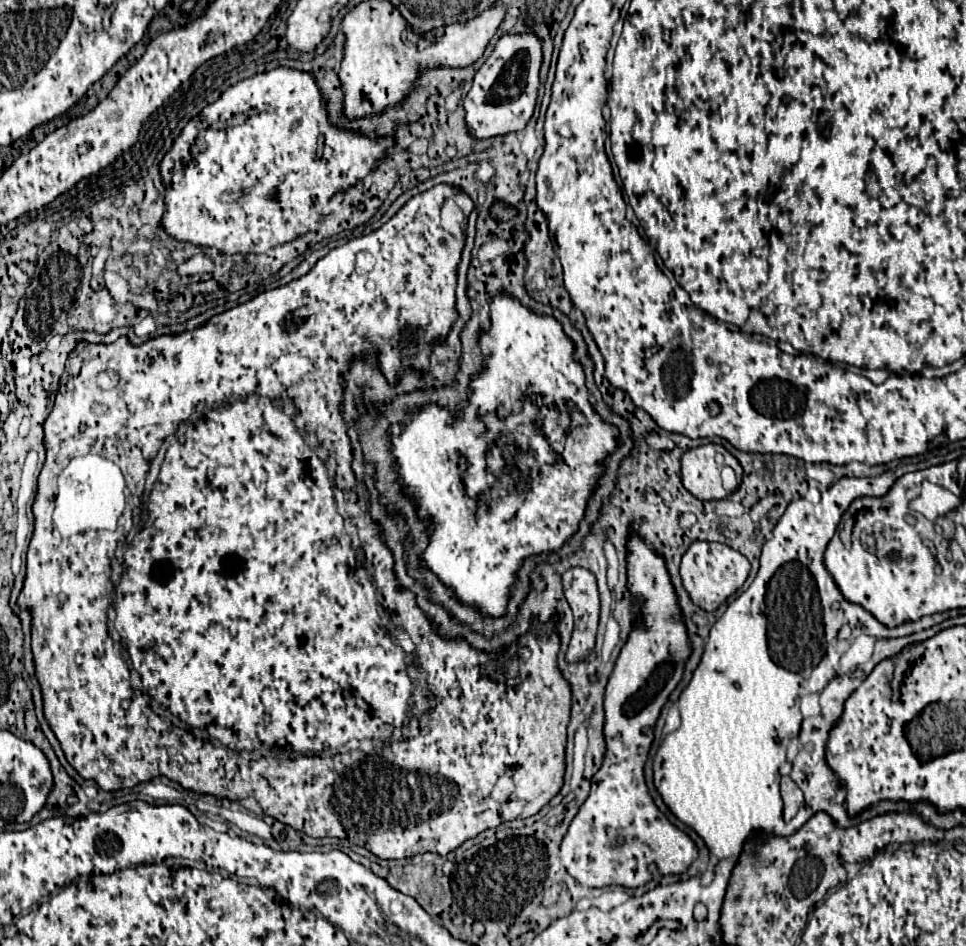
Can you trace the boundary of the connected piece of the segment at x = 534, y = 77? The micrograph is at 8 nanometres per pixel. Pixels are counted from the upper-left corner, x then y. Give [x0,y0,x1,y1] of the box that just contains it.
[463,33,541,139]

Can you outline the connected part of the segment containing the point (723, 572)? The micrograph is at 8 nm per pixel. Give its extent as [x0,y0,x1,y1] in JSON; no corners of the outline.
[681,541,749,611]

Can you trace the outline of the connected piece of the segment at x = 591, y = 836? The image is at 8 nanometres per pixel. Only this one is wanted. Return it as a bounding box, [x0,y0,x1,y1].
[561,537,697,887]

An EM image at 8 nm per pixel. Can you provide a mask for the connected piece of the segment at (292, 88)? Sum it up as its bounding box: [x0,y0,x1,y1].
[161,67,393,255]

